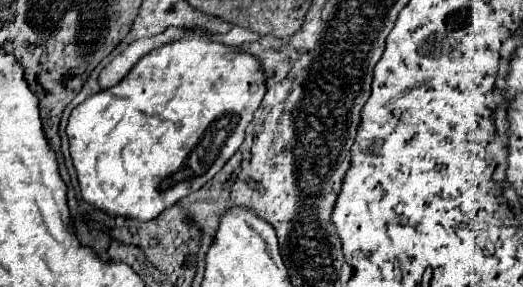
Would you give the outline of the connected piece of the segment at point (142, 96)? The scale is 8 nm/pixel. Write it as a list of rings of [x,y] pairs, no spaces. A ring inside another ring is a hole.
[[[183,36],[183,38],[171,40],[169,44],[163,44],[155,50],[151,50],[129,70],[129,74],[119,84],[89,96],[85,102],[81,102],[71,112],[71,118],[67,124],[67,134],[69,134],[69,144],[71,144],[69,150],[71,150],[71,158],[73,158],[75,170],[77,170],[83,200],[113,216],[123,214],[123,216],[139,218],[143,222],[157,218],[163,210],[171,208],[181,198],[185,198],[187,194],[199,190],[205,182],[209,182],[209,178],[213,178],[221,170],[221,166],[225,166],[225,162],[235,154],[235,150],[239,150],[239,146],[245,140],[245,130],[249,126],[249,120],[253,120],[255,110],[261,106],[265,90],[267,90],[265,72],[261,70],[261,62],[257,62],[257,58],[251,58],[251,54],[243,52],[241,48],[225,46],[209,36]]]

